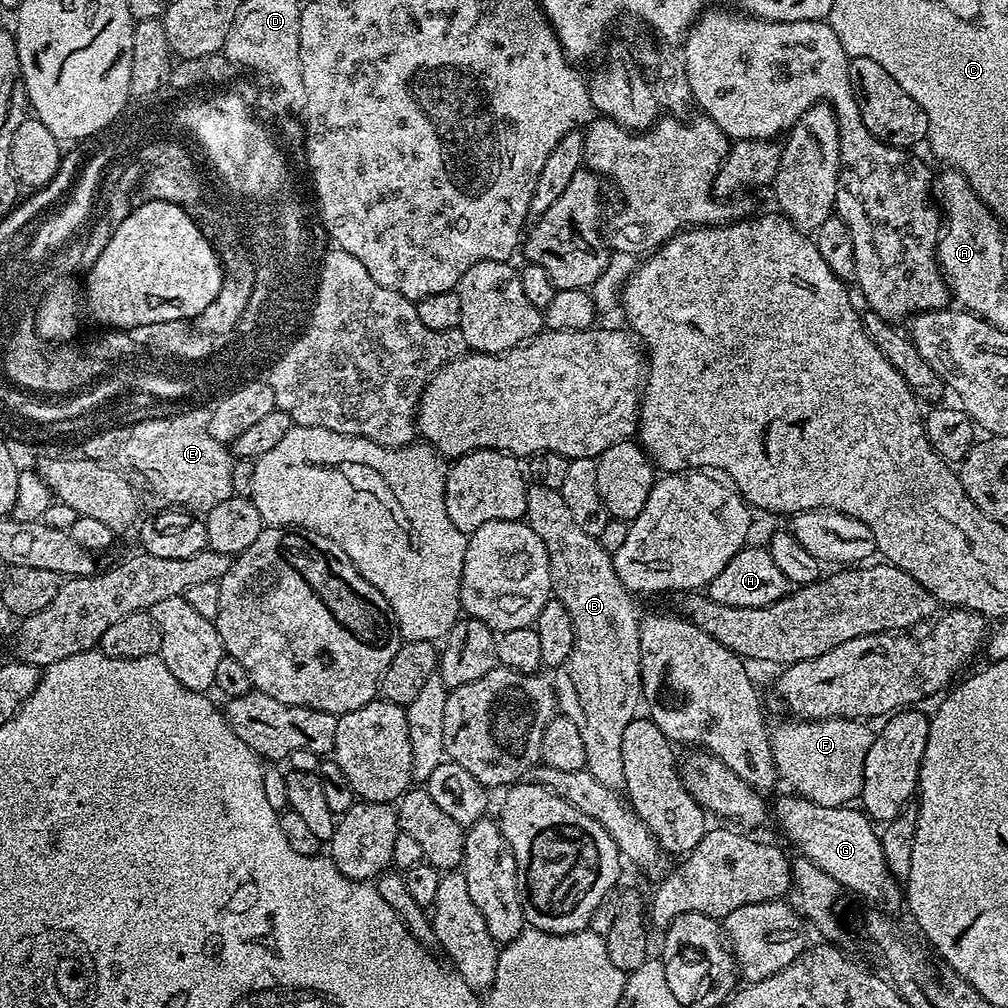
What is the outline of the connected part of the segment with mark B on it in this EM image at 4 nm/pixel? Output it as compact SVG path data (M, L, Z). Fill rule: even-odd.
M533 483L528 490L524 520L542 538L550 558L552 591L555 599L570 610L570 622L574 622L574 650L562 666L554 669L551 677L552 688L556 691L559 715L570 718L578 726L578 735L582 738L582 747L586 750L584 767L602 786L620 792L624 787L622 774L622 730L637 715L636 707L642 704L640 686L640 616L636 612L633 593L622 584L615 573L613 553L600 545L597 537L586 534L578 527L578 522L570 514L566 502L558 488L547 488Z

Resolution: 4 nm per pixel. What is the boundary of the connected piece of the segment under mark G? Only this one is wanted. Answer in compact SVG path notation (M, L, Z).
M795 794L787 795L776 800L776 824L790 843L800 847L799 855L828 872L830 878L840 883L841 889L857 892L877 909L887 909L887 904L905 903L901 881L886 866L880 832L867 812L856 806L819 804Z

